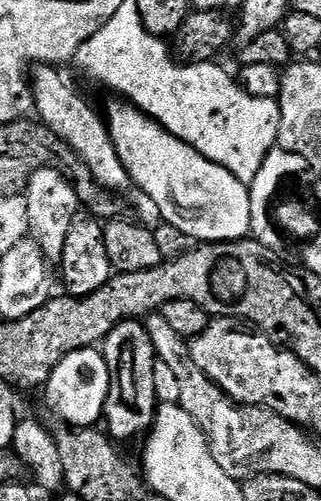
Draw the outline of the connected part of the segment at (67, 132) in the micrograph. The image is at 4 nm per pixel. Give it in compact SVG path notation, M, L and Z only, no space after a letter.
M36 66L30 72L30 87L36 103L34 109L39 123L45 124L59 140L63 140L90 170L101 188L117 190L129 187L128 171L118 158L118 150L108 133L108 126L103 115L100 116L68 85L61 69L56 66Z

